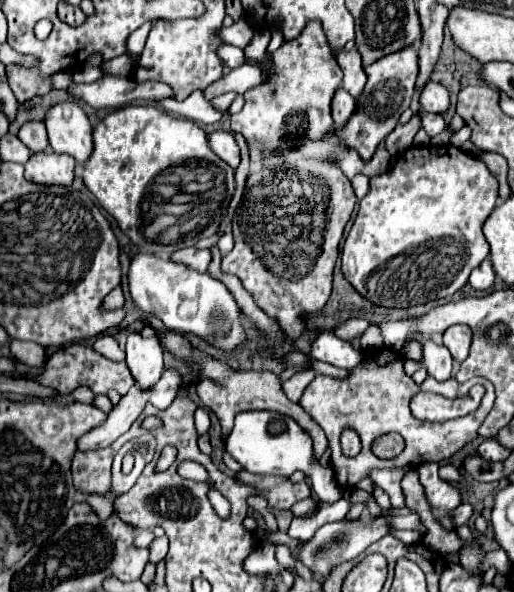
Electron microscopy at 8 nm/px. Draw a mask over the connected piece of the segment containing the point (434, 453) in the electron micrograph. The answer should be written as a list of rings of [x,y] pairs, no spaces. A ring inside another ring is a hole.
[[[369,353],[367,359],[357,369],[351,371],[349,379],[341,381],[341,379],[333,379],[333,377],[315,377],[305,387],[299,405],[323,427],[329,447],[333,449],[335,479],[343,489],[349,489],[349,487],[355,487],[355,483],[359,483],[361,479],[365,479],[373,467],[399,467],[399,465],[407,465],[407,463],[421,465],[425,461],[441,461],[441,459],[453,457],[459,449],[463,449],[467,443],[477,439],[477,429],[481,427],[483,419],[491,411],[493,401],[495,401],[493,385],[483,377],[473,377],[467,383],[457,383],[455,379],[447,379],[447,381],[439,383],[433,377],[427,377],[423,381],[423,385],[417,385],[411,377],[405,375],[401,357],[397,357],[397,361],[385,365],[385,367],[379,367],[375,357]],[[475,383],[481,383],[485,387],[485,395],[483,395],[479,409],[475,413],[469,413],[469,415],[453,419],[453,421],[443,421],[443,423],[419,421],[411,415],[409,403],[411,403],[413,395],[417,395],[419,391],[439,393],[447,399],[457,399],[457,397],[467,395],[467,391]],[[343,429],[353,429],[359,435],[363,449],[357,457],[345,457],[341,453],[339,437],[341,437]],[[385,433],[399,433],[405,439],[405,449],[401,451],[401,455],[397,455],[393,459],[379,459],[371,453],[371,443]]]

